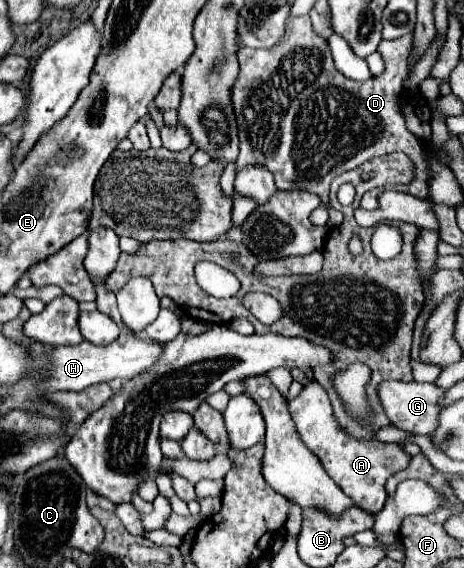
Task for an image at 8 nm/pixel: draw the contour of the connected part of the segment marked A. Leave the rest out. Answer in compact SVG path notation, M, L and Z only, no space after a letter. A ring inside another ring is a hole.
M316 380L306 384L304 390L294 400L288 402L288 410L296 424L300 440L320 460L326 474L336 482L336 486L340 486L340 490L366 512L372 512L372 514L380 512L380 508L384 506L388 498L384 490L386 480L394 472L404 470L410 462L410 456L402 452L402 446L384 444L384 442L378 442L376 438L354 438L348 432L344 432L334 420L332 404L326 390Z

